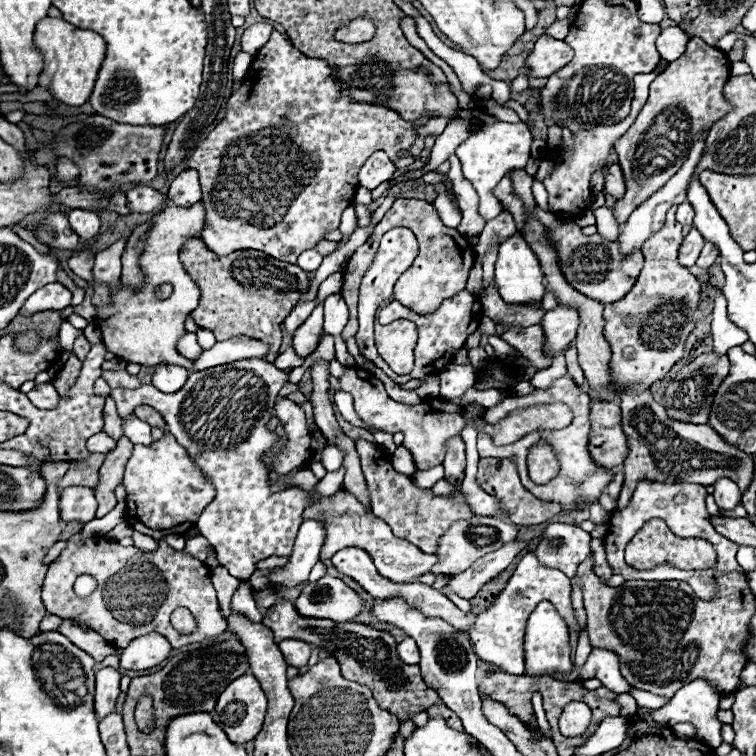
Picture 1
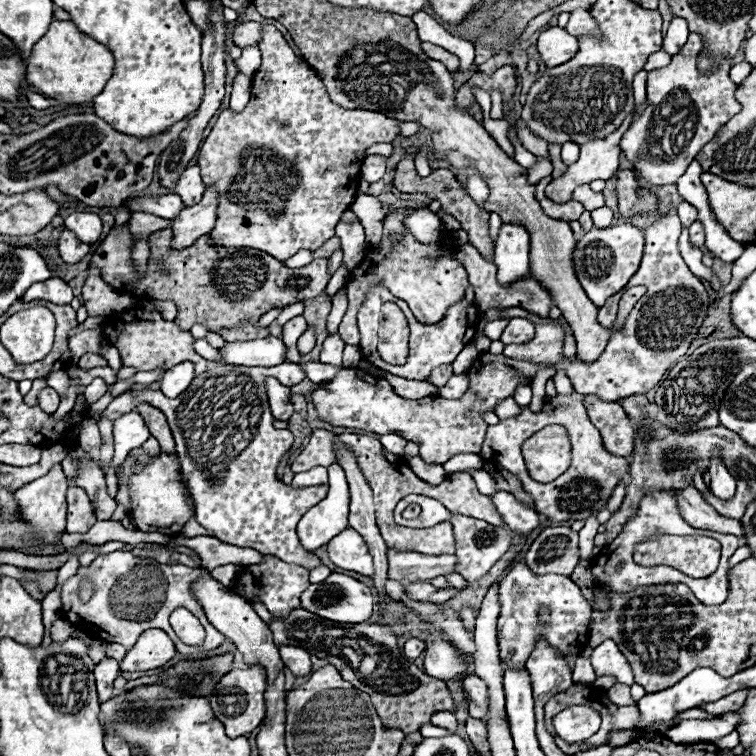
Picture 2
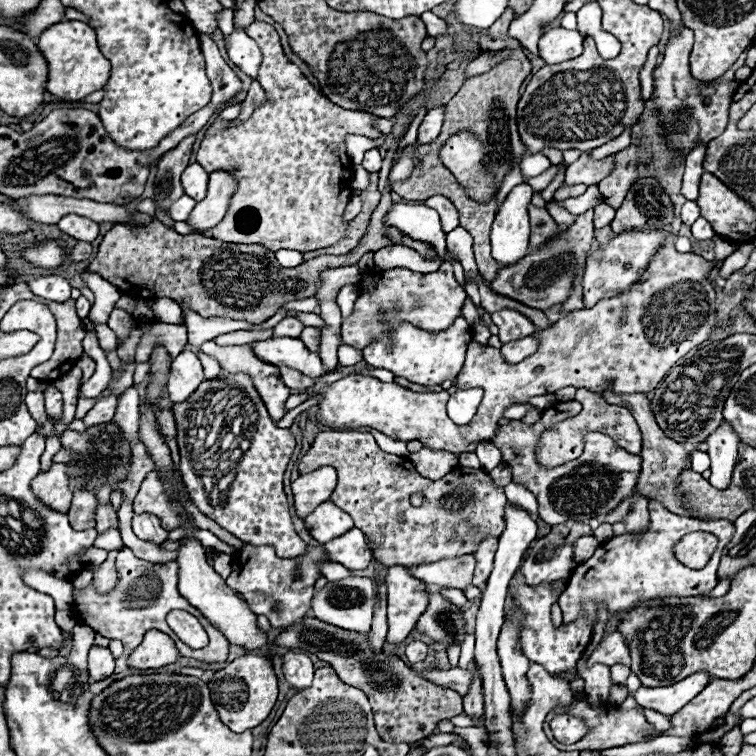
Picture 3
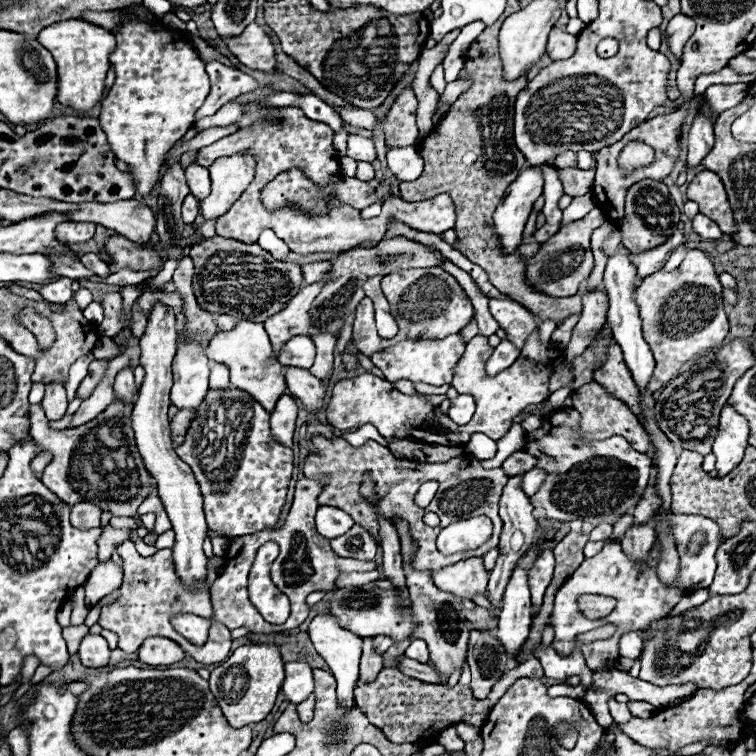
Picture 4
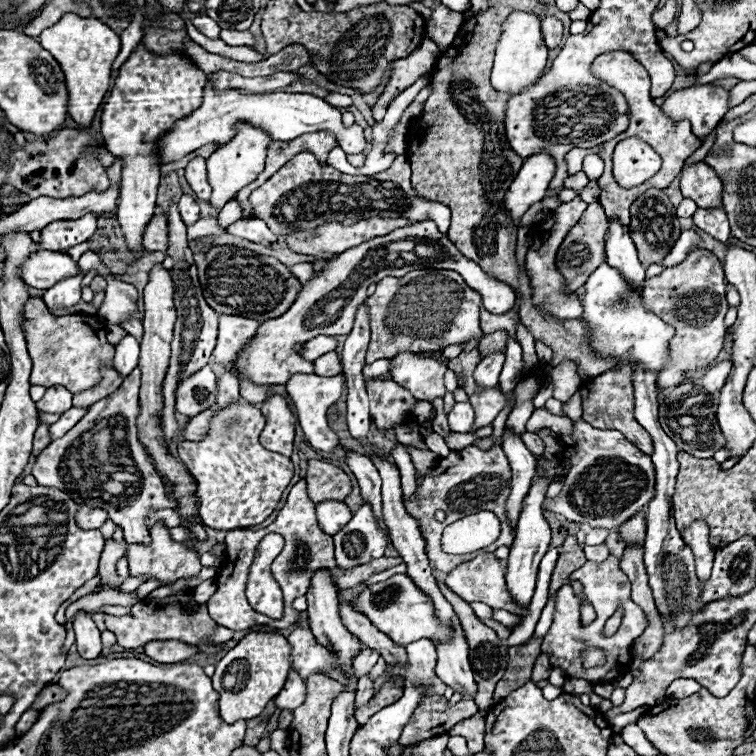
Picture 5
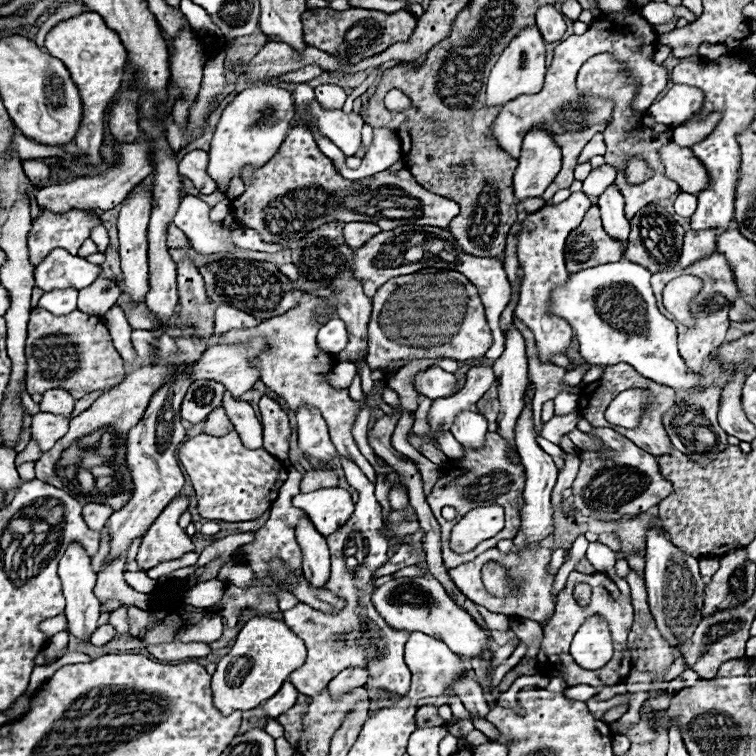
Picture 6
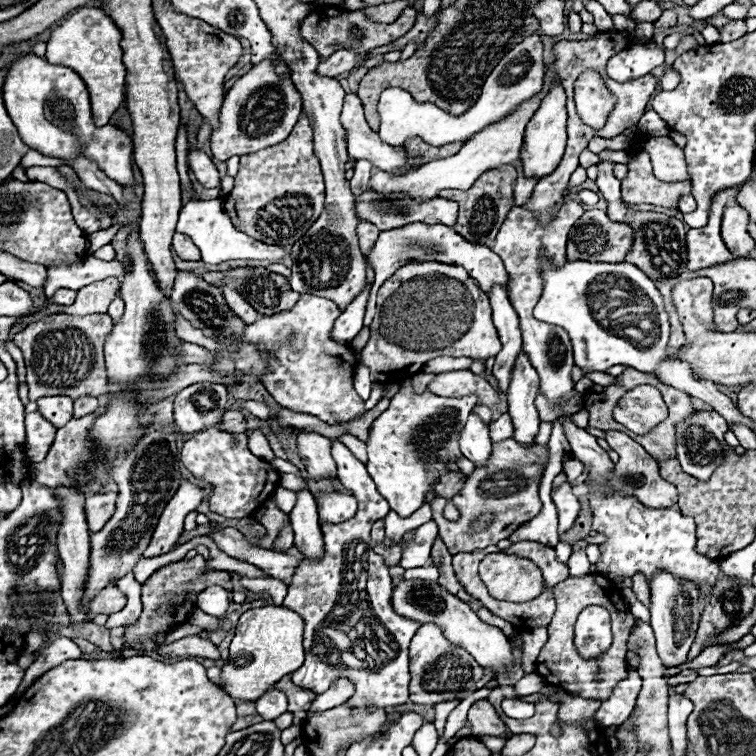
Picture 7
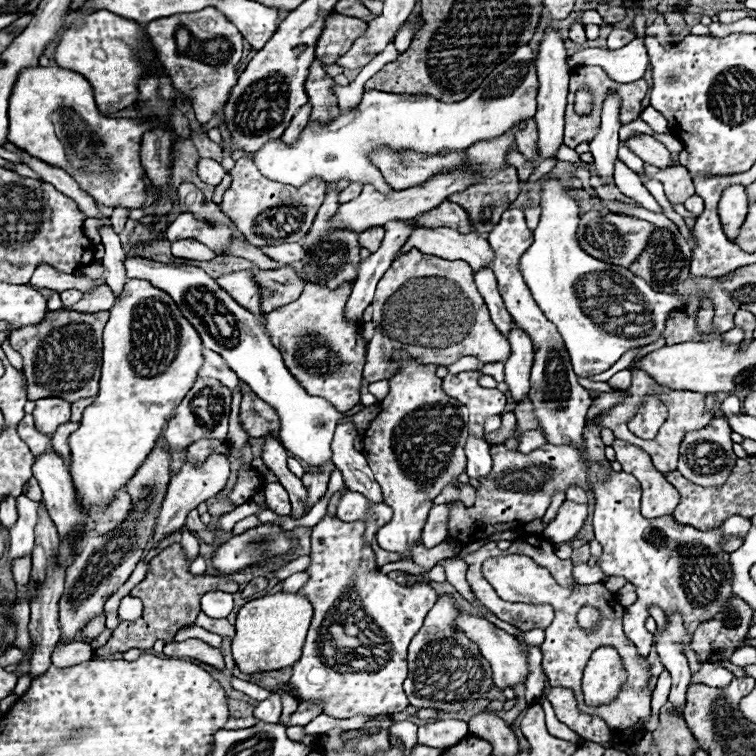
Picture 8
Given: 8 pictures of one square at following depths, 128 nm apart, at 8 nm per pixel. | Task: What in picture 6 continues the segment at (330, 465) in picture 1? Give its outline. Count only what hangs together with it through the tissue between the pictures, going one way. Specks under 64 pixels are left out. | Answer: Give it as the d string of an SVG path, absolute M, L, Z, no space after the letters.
M320 488L308 494L296 494L292 506L306 510L316 530L324 536L336 532L354 512L354 502L344 488Z

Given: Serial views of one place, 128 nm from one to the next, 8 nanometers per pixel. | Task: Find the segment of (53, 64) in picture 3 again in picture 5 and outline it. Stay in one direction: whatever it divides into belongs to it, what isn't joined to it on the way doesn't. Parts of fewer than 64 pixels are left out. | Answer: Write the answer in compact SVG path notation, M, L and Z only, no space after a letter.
M64 14L60 22L40 34L40 44L58 60L64 70L70 92L70 116L80 128L90 128L96 110L100 108L112 80L112 62L120 52L120 36L98 18L80 18L78 14Z

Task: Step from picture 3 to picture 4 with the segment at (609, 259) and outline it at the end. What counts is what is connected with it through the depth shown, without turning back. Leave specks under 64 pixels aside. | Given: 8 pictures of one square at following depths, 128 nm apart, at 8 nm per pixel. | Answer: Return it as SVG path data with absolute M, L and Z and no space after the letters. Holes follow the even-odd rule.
M676 230L676 234L672 234L672 238L668 238L668 242L664 242L664 246L658 246L656 250L648 250L644 254L630 254L630 258L636 262L640 278L646 278L648 274L658 272L670 258L672 250L680 248L680 246L684 246L684 234L680 230ZM600 288L590 294L584 294L584 310L574 328L572 340L564 350L568 364L572 364L574 358L580 356L588 348L590 340L606 324L606 312L608 312L606 306L608 306L608 296L600 294Z

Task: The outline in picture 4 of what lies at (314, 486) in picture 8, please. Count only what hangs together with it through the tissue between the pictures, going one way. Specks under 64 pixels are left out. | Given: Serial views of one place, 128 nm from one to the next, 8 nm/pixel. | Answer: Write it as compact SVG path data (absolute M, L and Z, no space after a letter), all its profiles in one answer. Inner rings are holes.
M288 368L286 384L290 388L290 394L300 398L304 408L310 412L310 416L316 418L316 414L320 412L326 400L324 382L318 378L312 378L312 374L308 374L308 370L304 368ZM365 424L359 427L355 432L348 432L348 434L344 434L342 436L348 444L352 444L352 446L362 446L366 440L376 440L376 442L382 442L384 440L384 444L388 446L388 440L386 438L382 438L380 434L378 434L378 430L374 428L371 424Z

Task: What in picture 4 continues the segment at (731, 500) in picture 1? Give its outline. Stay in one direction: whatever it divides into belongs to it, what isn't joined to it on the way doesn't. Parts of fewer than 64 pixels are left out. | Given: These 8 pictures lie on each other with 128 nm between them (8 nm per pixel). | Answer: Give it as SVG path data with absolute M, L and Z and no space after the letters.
M726 404L720 412L720 426L718 434L714 438L712 450L716 454L716 470L718 476L728 474L738 462L742 462L744 452L748 448L748 436L750 436L750 426L748 420L738 414L730 404Z

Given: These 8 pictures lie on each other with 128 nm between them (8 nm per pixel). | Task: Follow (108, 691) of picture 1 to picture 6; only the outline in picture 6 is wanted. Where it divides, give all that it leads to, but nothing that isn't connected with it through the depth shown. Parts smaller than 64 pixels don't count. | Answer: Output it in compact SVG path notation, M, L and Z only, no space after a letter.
M72 542L64 556L60 558L60 568L58 568L60 580L62 580L62 592L66 598L66 620L68 620L68 630L80 638L80 640L90 640L92 632L98 628L98 616L100 616L100 602L94 596L94 584L96 584L96 572L92 572L92 560L88 558L84 546L80 542Z

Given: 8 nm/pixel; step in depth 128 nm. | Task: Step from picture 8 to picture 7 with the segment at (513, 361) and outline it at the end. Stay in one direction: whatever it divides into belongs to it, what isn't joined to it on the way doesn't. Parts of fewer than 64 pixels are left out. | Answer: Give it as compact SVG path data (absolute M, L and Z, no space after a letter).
M520 352L518 356L520 358L516 358L512 368L506 400L508 414L514 424L514 440L528 446L534 444L534 436L540 424L534 406L534 398L538 396L538 374L524 352Z

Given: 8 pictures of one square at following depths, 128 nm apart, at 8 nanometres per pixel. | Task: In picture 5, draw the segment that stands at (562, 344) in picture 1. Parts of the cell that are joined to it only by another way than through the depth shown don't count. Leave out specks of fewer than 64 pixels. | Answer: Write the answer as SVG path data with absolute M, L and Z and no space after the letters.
M492 352L474 370L474 380L478 388L494 388L498 386L498 376L504 364L504 354L502 352Z

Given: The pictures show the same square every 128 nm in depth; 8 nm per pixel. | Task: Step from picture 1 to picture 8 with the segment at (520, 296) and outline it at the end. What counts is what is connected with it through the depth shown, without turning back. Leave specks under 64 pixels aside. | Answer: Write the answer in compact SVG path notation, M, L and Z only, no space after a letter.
M546 28L536 56L536 72L538 72L540 88L538 88L538 112L534 114L538 124L538 142L540 142L542 158L556 156L564 136L564 108L566 108L568 78L570 78L570 66L566 60L568 60L568 54L566 54L564 40L560 38L560 32L556 28Z

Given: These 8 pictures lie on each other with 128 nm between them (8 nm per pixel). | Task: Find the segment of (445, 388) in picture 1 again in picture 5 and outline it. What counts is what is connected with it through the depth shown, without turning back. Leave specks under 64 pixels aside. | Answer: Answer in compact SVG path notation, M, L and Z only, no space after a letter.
M456 402L452 412L448 412L448 422L452 432L472 432L474 428L474 410L470 402Z

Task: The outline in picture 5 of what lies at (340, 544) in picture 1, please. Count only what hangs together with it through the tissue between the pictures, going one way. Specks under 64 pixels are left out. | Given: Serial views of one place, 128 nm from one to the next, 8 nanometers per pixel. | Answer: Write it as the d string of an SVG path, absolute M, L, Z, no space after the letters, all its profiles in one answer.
M480 554L474 560L456 566L456 570L452 570L450 574L444 576L444 582L450 590L460 594L460 598L464 598L466 602L484 602L490 608L502 608L502 610L508 610L512 614L528 616L528 606L522 608L520 604L516 604L516 600L508 592L508 588L506 588L506 564L502 560L498 560L494 554Z

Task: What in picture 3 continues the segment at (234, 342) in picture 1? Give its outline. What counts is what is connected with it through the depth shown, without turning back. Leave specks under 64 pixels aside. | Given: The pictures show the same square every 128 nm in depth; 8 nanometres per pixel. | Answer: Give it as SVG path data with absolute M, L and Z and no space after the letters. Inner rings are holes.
M268 338L258 342L254 352L258 358L264 358L264 362L272 362L274 366L296 368L312 378L320 378L335 371L324 368L320 358L312 354L300 338ZM363 368L359 370L358 373L366 376L372 376L372 377L378 378L380 381L386 382L386 383L395 382L395 376L389 370L384 370L379 368L373 368L371 370L371 369Z

